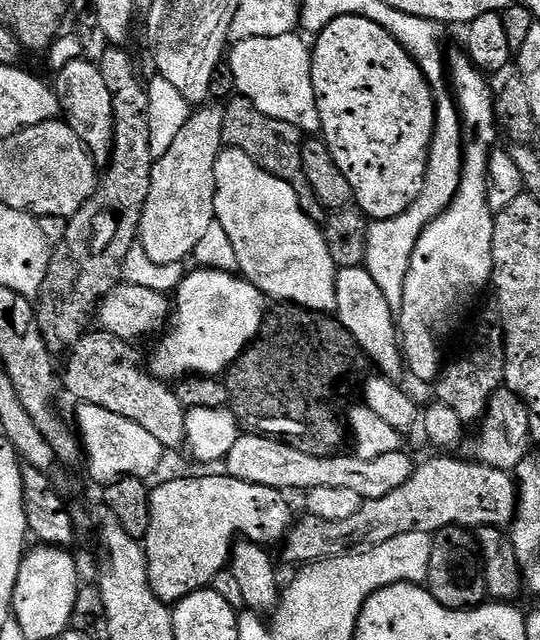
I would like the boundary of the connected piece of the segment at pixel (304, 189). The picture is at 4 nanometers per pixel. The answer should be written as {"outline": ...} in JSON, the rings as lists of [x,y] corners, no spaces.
{"outline":[[[238,94],[226,101],[223,113],[225,114],[224,145],[249,154],[249,158],[253,158],[253,162],[257,162],[257,166],[261,166],[269,174],[289,182],[289,186],[293,186],[293,190],[299,195],[299,201],[305,214],[314,224],[319,225],[319,212],[324,207],[317,198],[317,194],[313,194],[313,186],[309,186],[309,178],[305,178],[305,170],[301,162],[304,133],[300,132],[298,128],[289,126],[289,122],[281,122],[277,118],[269,118],[265,114],[261,114],[261,110],[257,110],[257,106],[253,106],[253,102],[249,102],[249,98]]]}

